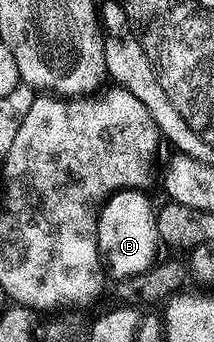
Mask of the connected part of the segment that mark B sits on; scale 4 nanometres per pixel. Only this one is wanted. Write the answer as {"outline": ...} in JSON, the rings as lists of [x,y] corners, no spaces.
{"outline":[[[143,189],[117,190],[100,207],[98,216],[98,248],[103,265],[113,279],[138,276],[157,261],[156,246],[161,245],[156,231],[156,210]]]}

